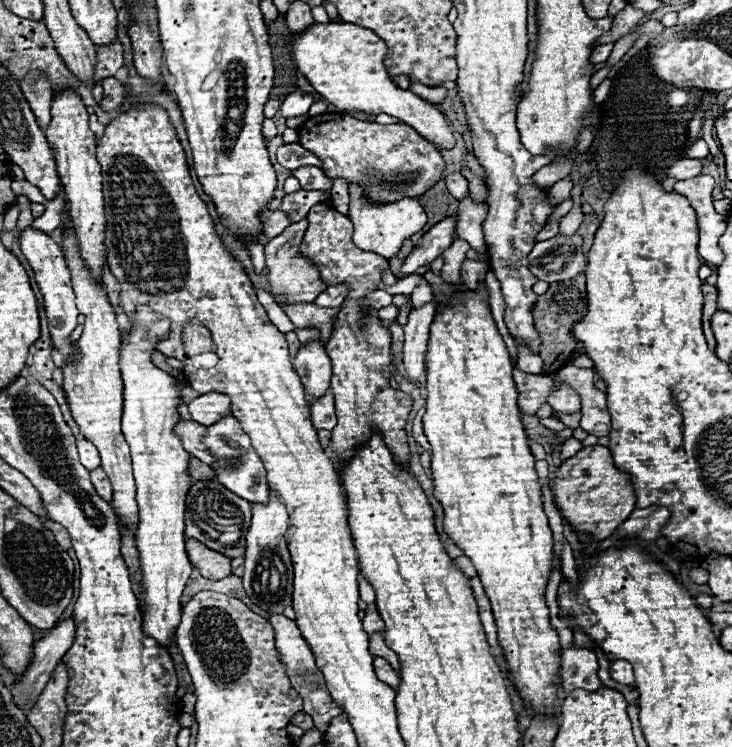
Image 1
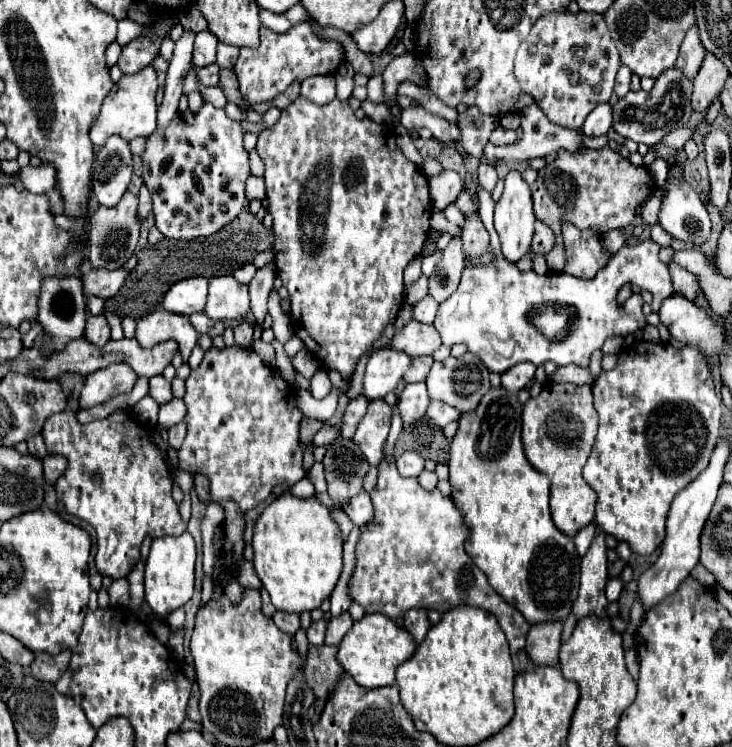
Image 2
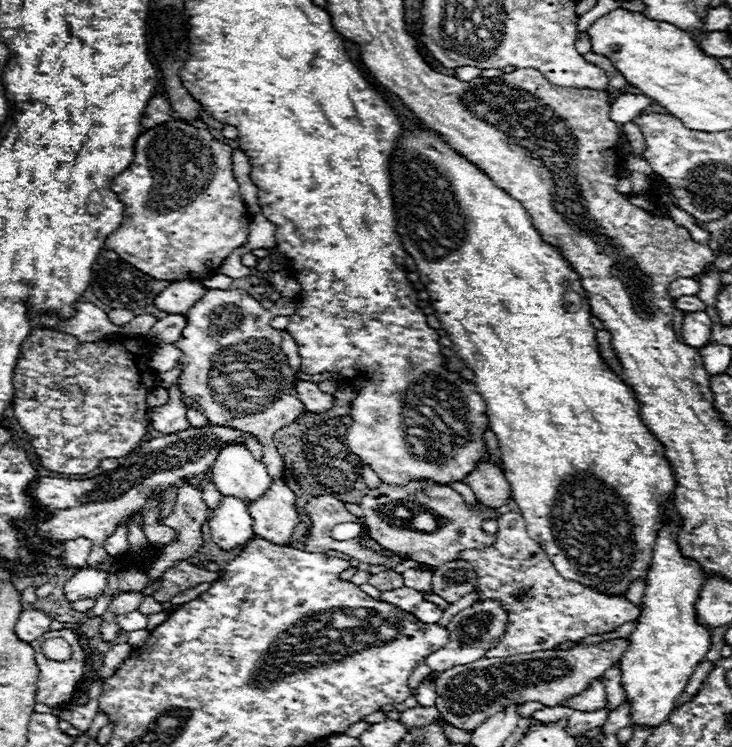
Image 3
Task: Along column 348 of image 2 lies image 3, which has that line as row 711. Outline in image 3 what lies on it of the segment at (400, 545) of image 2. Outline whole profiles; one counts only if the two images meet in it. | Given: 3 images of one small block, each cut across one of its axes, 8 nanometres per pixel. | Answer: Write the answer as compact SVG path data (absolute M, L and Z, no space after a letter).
M596 678L592 684L588 684L588 688L576 696L572 696L570 700L566 700L562 706L568 706L572 710L582 710L582 712L594 712L606 706L606 688L602 678Z

